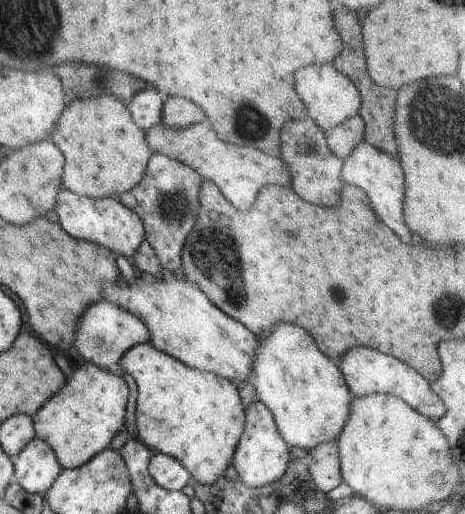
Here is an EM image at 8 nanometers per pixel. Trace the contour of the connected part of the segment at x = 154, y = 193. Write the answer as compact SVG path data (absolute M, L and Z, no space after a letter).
M152 153L141 182L120 196L122 203L138 214L144 224L145 238L159 257L166 275L181 276L182 250L196 225L200 211L198 194L203 178L190 166L168 156Z

